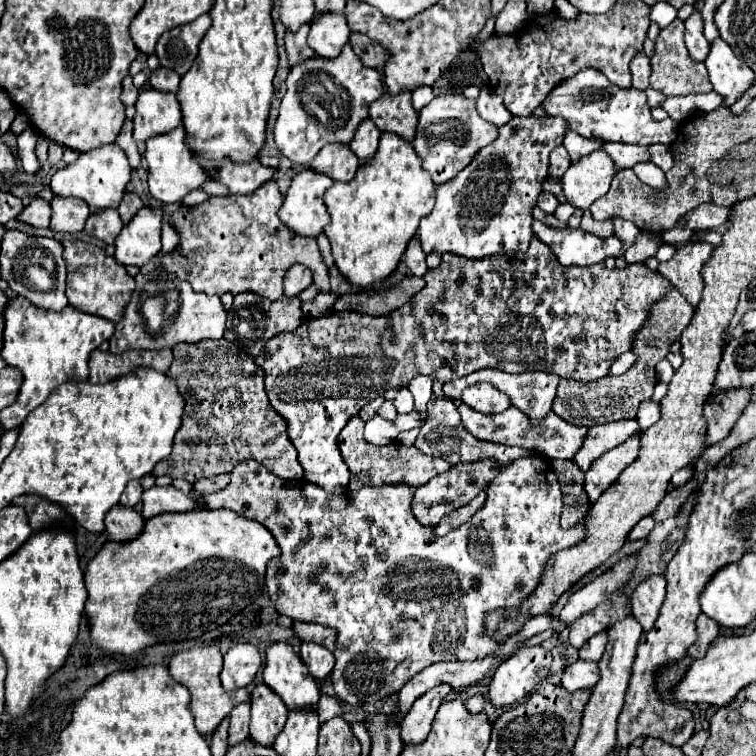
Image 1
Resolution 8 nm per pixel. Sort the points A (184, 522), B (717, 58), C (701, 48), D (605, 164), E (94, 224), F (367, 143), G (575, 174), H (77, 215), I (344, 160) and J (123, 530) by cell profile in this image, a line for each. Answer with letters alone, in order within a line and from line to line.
A
B
C
D G
E
F
H
I
J

